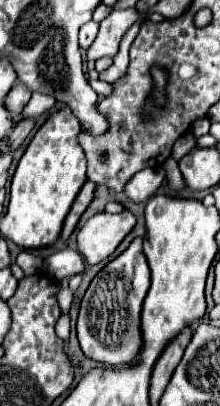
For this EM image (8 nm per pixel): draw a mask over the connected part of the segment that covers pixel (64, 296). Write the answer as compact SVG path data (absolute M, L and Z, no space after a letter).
M62 278L62 280L58 280L58 284L60 284L60 292L58 292L58 304L60 304L61 312L69 312L70 304L72 304L72 296L74 296L74 292L70 290L70 286L68 286L68 278Z

